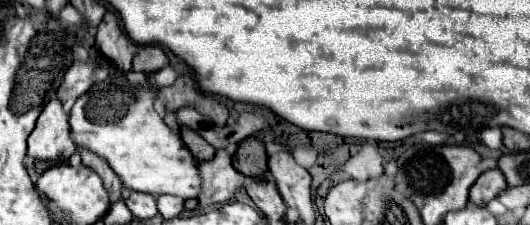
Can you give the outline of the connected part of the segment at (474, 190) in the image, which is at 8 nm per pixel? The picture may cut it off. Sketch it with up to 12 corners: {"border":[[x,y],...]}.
{"border":[[488,170],[470,188],[470,202],[486,206],[504,188],[504,176]]}

